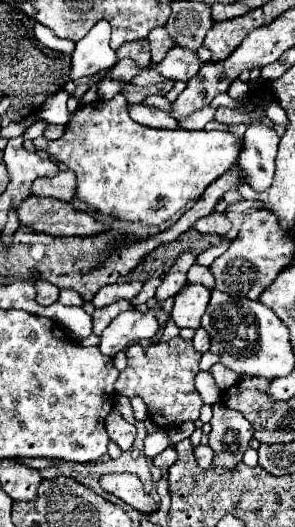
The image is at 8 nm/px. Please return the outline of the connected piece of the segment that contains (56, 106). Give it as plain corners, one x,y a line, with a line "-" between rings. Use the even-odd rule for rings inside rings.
62,88
54,96
50,96
38,112
40,120
48,120
52,124
68,124
68,108
66,108
68,92

